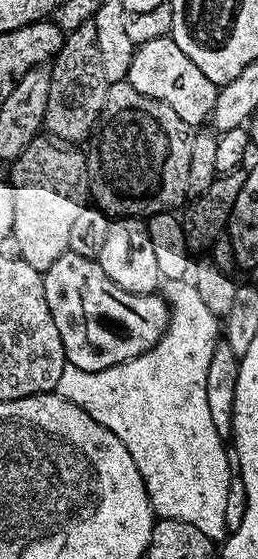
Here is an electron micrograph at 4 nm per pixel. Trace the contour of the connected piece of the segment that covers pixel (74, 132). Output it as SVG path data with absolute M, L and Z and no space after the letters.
M94 23L82 24L77 26L77 30L66 33L63 38L63 45L58 54L53 58L53 63L50 65L51 77L49 78L49 102L45 102L45 118L43 119L43 128L45 129L48 137L54 138L56 141L62 142L67 146L75 146L80 142L78 140L86 141L90 137L91 133L95 130L95 124L99 120L101 110L105 106L105 94L107 93L107 79L105 74L101 71L101 53L97 50L97 30Z

